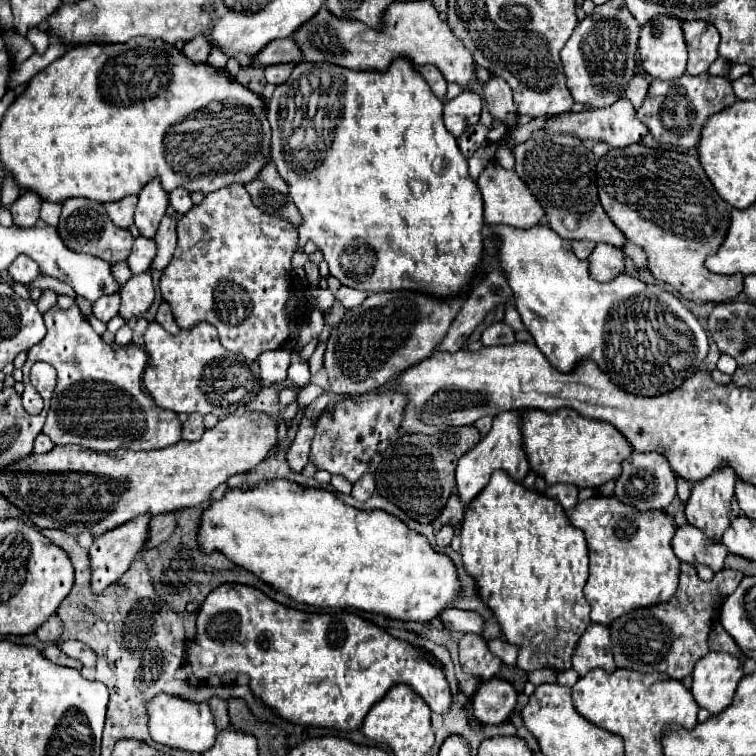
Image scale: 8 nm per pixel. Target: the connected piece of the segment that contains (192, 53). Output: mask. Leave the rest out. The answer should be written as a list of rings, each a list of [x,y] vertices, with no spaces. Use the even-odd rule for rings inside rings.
[[[200,34],[200,38],[192,38],[192,42],[184,42],[182,46],[182,52],[192,58],[194,62],[206,62],[208,54],[210,54],[210,48],[208,46],[208,40],[204,38],[204,34]]]

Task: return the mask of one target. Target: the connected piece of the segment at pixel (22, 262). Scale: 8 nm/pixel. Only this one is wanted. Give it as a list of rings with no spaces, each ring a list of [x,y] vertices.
[[[18,256],[12,266],[8,266],[8,274],[14,282],[30,284],[38,276],[38,264],[28,256]]]

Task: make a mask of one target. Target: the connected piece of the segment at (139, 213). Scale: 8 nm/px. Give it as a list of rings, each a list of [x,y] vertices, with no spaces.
[[[152,180],[144,186],[144,190],[138,194],[138,206],[134,214],[134,224],[144,238],[154,238],[160,220],[166,214],[168,208],[168,194],[162,190],[160,182]]]

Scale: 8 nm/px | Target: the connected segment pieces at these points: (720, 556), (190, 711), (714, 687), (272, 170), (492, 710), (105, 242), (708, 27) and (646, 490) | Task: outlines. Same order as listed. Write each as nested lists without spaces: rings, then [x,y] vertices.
[[[680,526],[672,538],[672,548],[682,562],[702,564],[714,572],[720,572],[724,566],[724,558],[728,554],[722,542],[708,542],[704,530],[696,530],[694,526]]]
[[[156,694],[146,700],[148,706],[148,730],[154,742],[180,748],[186,752],[206,752],[216,738],[216,726],[212,726],[212,712],[206,702],[188,702],[186,698],[176,698],[172,694]]]
[[[710,652],[694,666],[692,694],[700,708],[706,708],[710,714],[718,714],[730,706],[742,676],[740,658],[724,652]]]
[[[270,162],[256,180],[246,184],[246,190],[252,198],[252,202],[264,210],[266,214],[276,214],[278,218],[284,218],[292,222],[292,226],[300,228],[300,212],[296,210],[296,204],[288,196],[288,184],[284,178],[280,178],[276,166]]]
[[[500,678],[484,680],[476,692],[476,698],[472,698],[474,716],[482,724],[504,722],[516,706],[512,690],[514,690],[512,684],[506,680],[500,680]]]
[[[68,198],[62,204],[58,232],[60,232],[64,244],[70,250],[98,256],[98,258],[102,258],[110,264],[126,260],[128,254],[130,254],[132,242],[134,242],[134,238],[130,236],[128,230],[118,228],[118,226],[112,224],[112,220],[108,218],[108,214],[106,214],[106,210],[100,202],[94,202],[94,200],[88,200],[88,198]]]
[[[700,20],[684,22],[684,38],[688,44],[688,74],[698,76],[708,72],[710,64],[718,58],[720,34],[716,26]]]
[[[632,452],[622,464],[622,474],[616,480],[614,496],[638,510],[664,510],[676,496],[676,474],[658,452]]]

